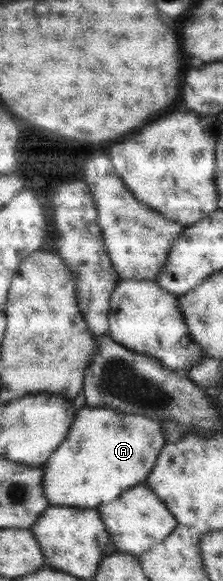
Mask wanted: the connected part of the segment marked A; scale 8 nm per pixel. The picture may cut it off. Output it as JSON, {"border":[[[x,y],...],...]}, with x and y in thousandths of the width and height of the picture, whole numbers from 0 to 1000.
{"border":[[[377,697],[332,709],[291,757],[197,793],[188,807],[184,849],[215,869],[296,869],[350,874],[426,874],[489,866],[565,843],[655,826],[735,764],[722,730],[655,718],[547,711],[529,699],[475,701]]]}

